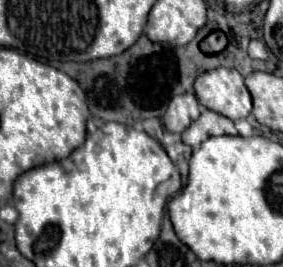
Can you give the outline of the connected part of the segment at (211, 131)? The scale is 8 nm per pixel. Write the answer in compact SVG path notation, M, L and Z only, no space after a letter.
M201 108L201 116L181 134L181 140L189 146L199 146L203 140L211 138L211 136L221 136L221 134L227 134L227 136L237 136L237 130L235 130L235 124L213 112L213 110L207 110L207 108Z

